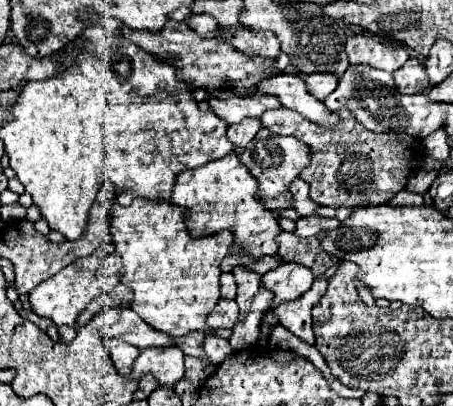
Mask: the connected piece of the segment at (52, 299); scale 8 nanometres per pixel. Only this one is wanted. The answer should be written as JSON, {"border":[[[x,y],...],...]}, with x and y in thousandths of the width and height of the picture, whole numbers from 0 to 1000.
{"border":[[[247,599],[221,608],[216,618],[208,618],[203,628],[185,633],[185,638],[172,638],[163,648],[155,648],[150,658],[141,658],[137,667],[128,667],[119,682],[110,682],[106,692],[88,697],[84,707],[75,707],[66,717],[66,751],[71,751],[71,766],[79,776],[97,776],[106,786],[115,786],[115,796],[128,805],[128,820],[132,820],[132,835],[141,845],[155,845],[172,815],[168,805],[168,786],[172,776],[190,761],[190,751],[221,732],[225,722],[243,722],[247,707],[256,702],[256,692],[243,692],[234,682],[216,682],[216,663],[225,658],[225,638],[247,623]]]}

